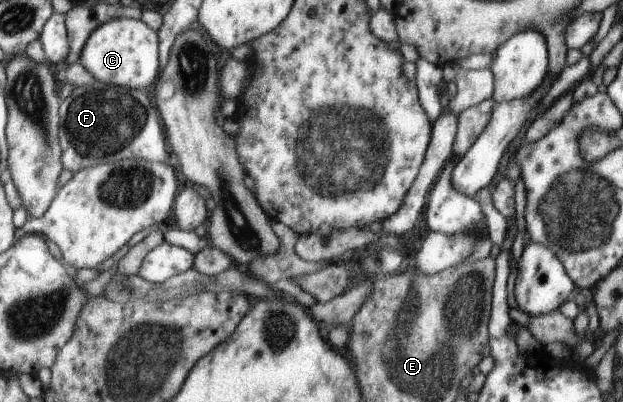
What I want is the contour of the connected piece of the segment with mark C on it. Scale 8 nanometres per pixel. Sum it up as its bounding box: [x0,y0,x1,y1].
[79,18,159,90]

